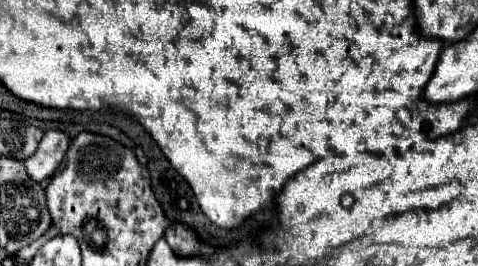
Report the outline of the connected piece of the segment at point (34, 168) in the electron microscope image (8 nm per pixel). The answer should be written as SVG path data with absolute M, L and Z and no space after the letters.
M61 129L45 131L39 143L39 151L35 151L35 155L31 155L31 159L25 161L29 177L33 177L35 181L45 181L49 175L53 175L61 165L69 143L71 137L65 131Z

